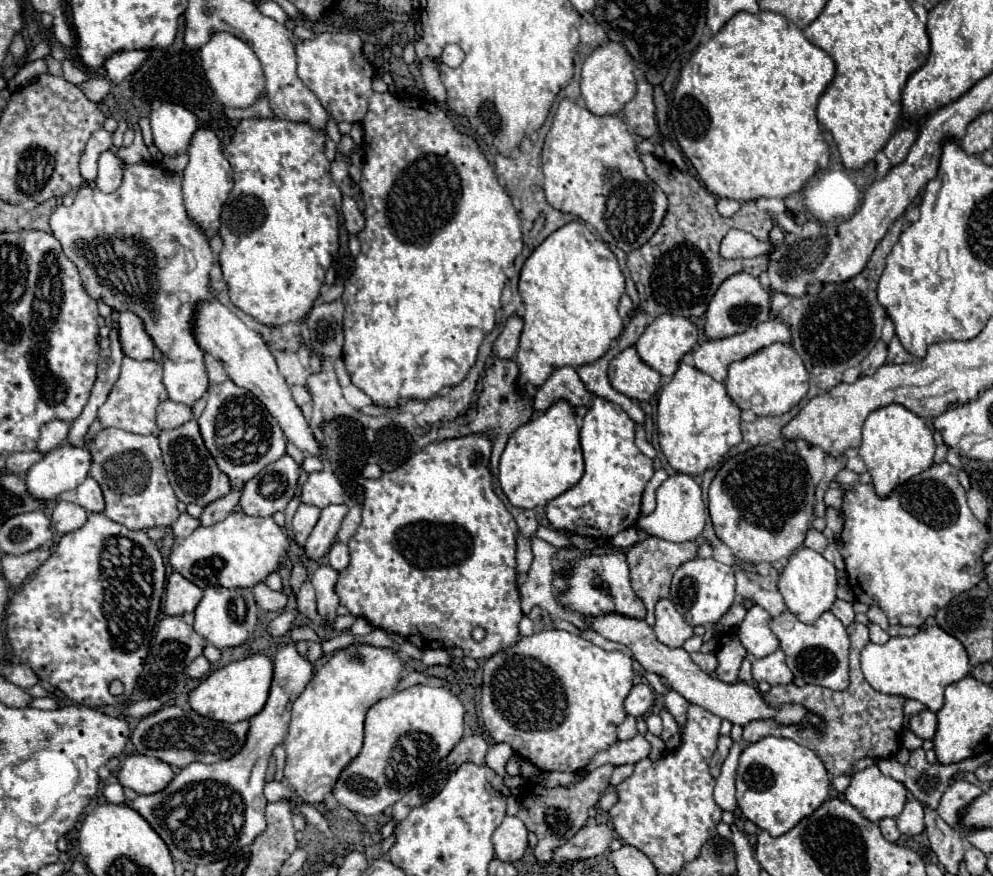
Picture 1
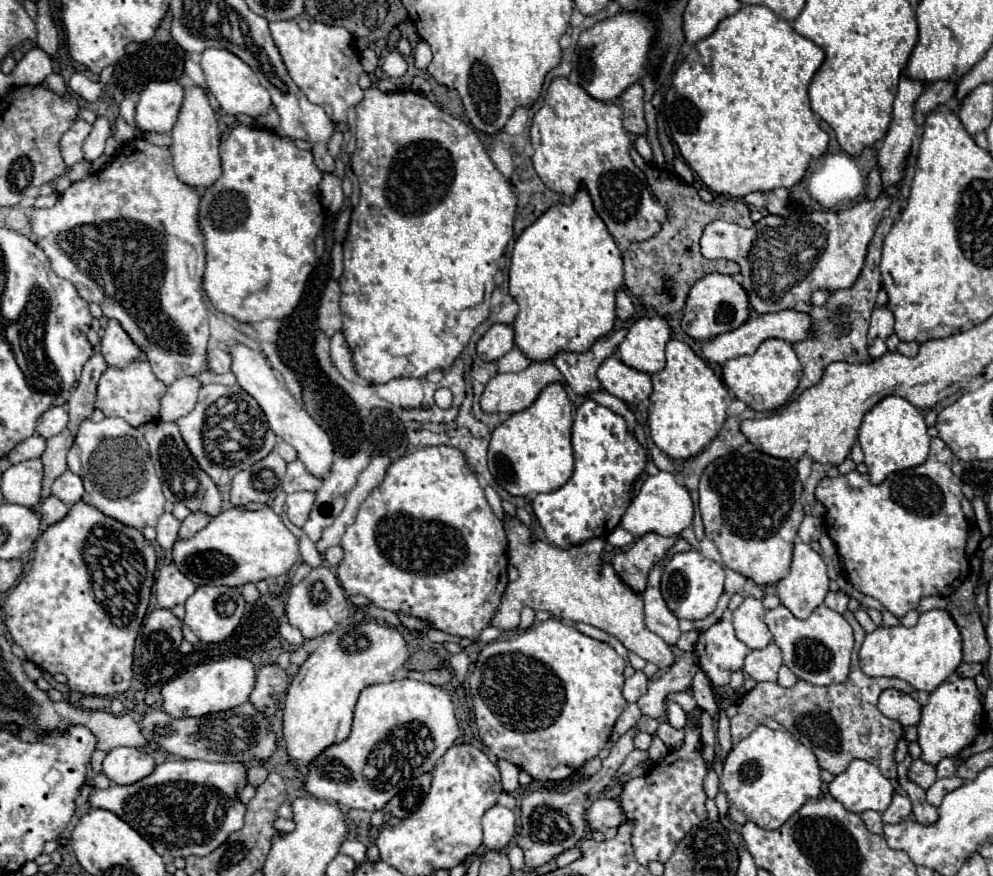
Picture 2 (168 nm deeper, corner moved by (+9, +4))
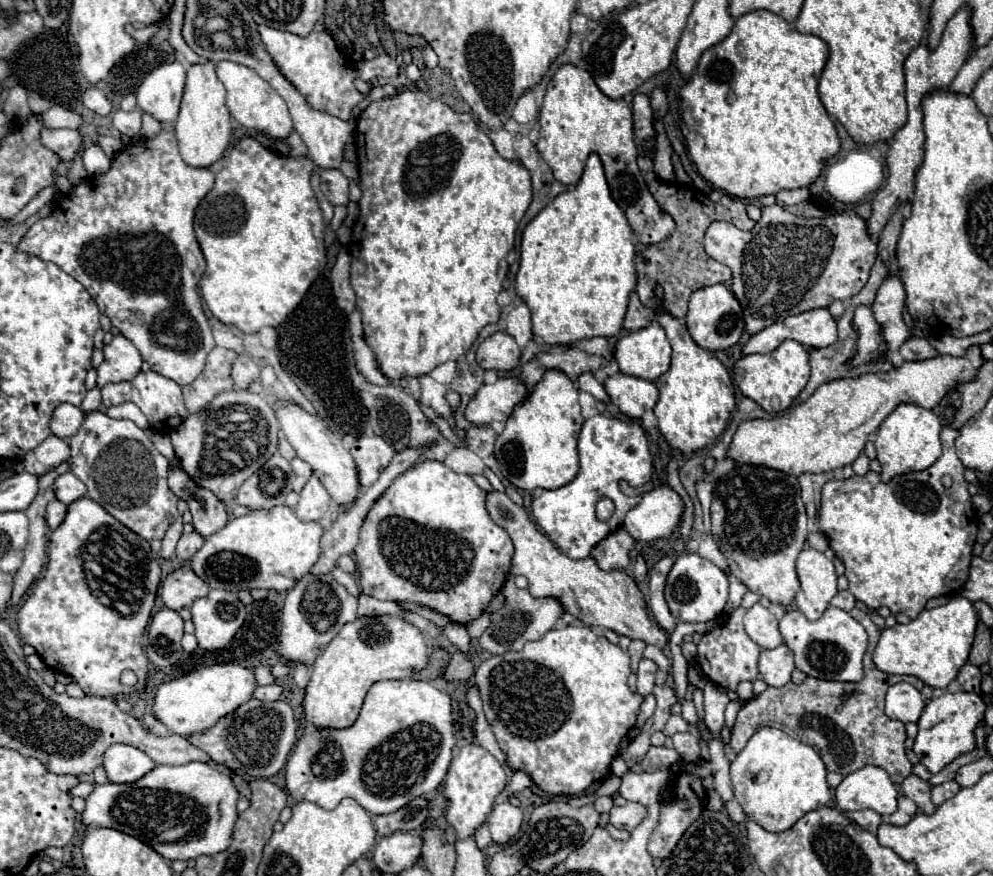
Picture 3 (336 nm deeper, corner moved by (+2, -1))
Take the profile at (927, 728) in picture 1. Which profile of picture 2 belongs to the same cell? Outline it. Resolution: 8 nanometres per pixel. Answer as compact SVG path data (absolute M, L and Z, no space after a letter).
M886 688L882 694L880 694L880 700L878 700L878 710L892 718L892 720L898 720L902 726L912 726L912 724L918 724L920 720L920 704L910 696L910 694L904 694L896 688Z

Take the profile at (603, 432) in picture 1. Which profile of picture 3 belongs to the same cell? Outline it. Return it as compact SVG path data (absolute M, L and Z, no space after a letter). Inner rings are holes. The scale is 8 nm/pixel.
M595 415L583 423L579 433L579 473L577 477L559 489L535 489L532 494L531 513L538 527L571 559L583 559L591 555L591 549L609 533L623 527L627 511L635 509L641 497L627 497L621 493L619 483L627 481L637 487L653 477L653 463L645 431L631 419L619 419L609 415ZM599 499L611 499L615 513L607 521L599 521L595 507Z

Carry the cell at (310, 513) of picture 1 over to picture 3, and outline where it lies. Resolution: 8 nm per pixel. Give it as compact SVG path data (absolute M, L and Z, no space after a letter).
M311 477L301 491L301 499L295 507L295 515L301 521L319 521L323 515L327 515L329 509L331 509L329 493L317 481L317 477Z

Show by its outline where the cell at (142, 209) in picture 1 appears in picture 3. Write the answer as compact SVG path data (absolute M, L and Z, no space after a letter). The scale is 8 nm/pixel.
M161 131L153 139L129 143L113 159L105 175L73 187L49 217L39 219L27 231L17 249L51 261L77 279L89 291L99 311L139 349L145 361L153 363L151 369L155 373L173 379L177 385L189 385L203 371L205 357L215 347L213 331L199 297L205 257L193 229L195 209L213 187L213 181L213 169L193 169L185 165L173 133Z

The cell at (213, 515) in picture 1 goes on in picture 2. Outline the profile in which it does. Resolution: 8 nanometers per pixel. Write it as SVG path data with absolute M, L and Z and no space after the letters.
M200 512L190 514L190 516L182 522L182 526L180 526L180 530L178 530L178 540L194 536L194 534L200 532L208 522L210 522L210 516L206 516L206 514L200 514Z

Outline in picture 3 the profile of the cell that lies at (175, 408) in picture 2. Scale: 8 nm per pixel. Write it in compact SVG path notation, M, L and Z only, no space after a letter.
M215 347L207 355L207 363L205 363L203 373L191 385L183 387L183 401L185 401L189 415L195 415L201 409L205 409L205 405L217 393L235 389L231 373L229 373L233 357L237 357L235 351L221 349L221 347Z

